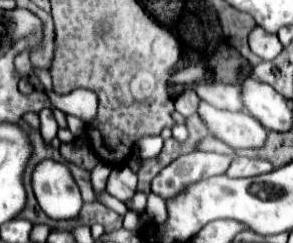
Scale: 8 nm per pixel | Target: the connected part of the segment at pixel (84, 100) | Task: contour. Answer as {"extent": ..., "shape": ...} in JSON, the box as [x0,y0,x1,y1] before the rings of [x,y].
{"extent":[33,68,97,124],"shape":[[[33,68],[35,74],[39,77],[39,80],[43,82],[43,86],[47,88],[47,96],[51,100],[51,104],[55,108],[59,108],[61,112],[65,114],[73,114],[77,116],[79,120],[83,120],[85,124],[89,124],[91,120],[95,120],[95,114],[97,114],[97,104],[95,104],[95,94],[91,90],[73,90],[71,94],[65,94],[65,96],[59,96],[51,90],[51,84],[47,82],[47,72],[41,70],[41,68]]]}

